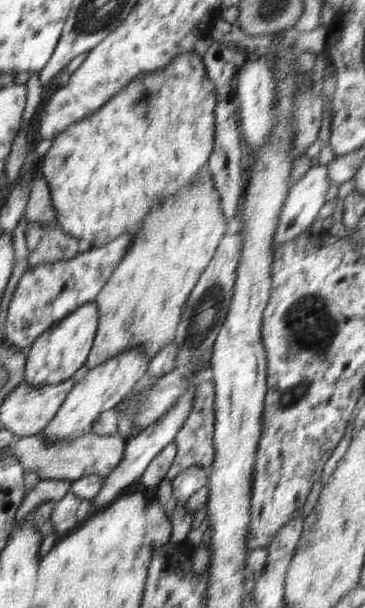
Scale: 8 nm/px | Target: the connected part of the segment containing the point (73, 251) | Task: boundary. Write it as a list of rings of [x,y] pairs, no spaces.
[[[60,225],[43,228],[41,240],[28,256],[29,270],[47,262],[71,260],[79,253],[79,239],[62,231]]]

